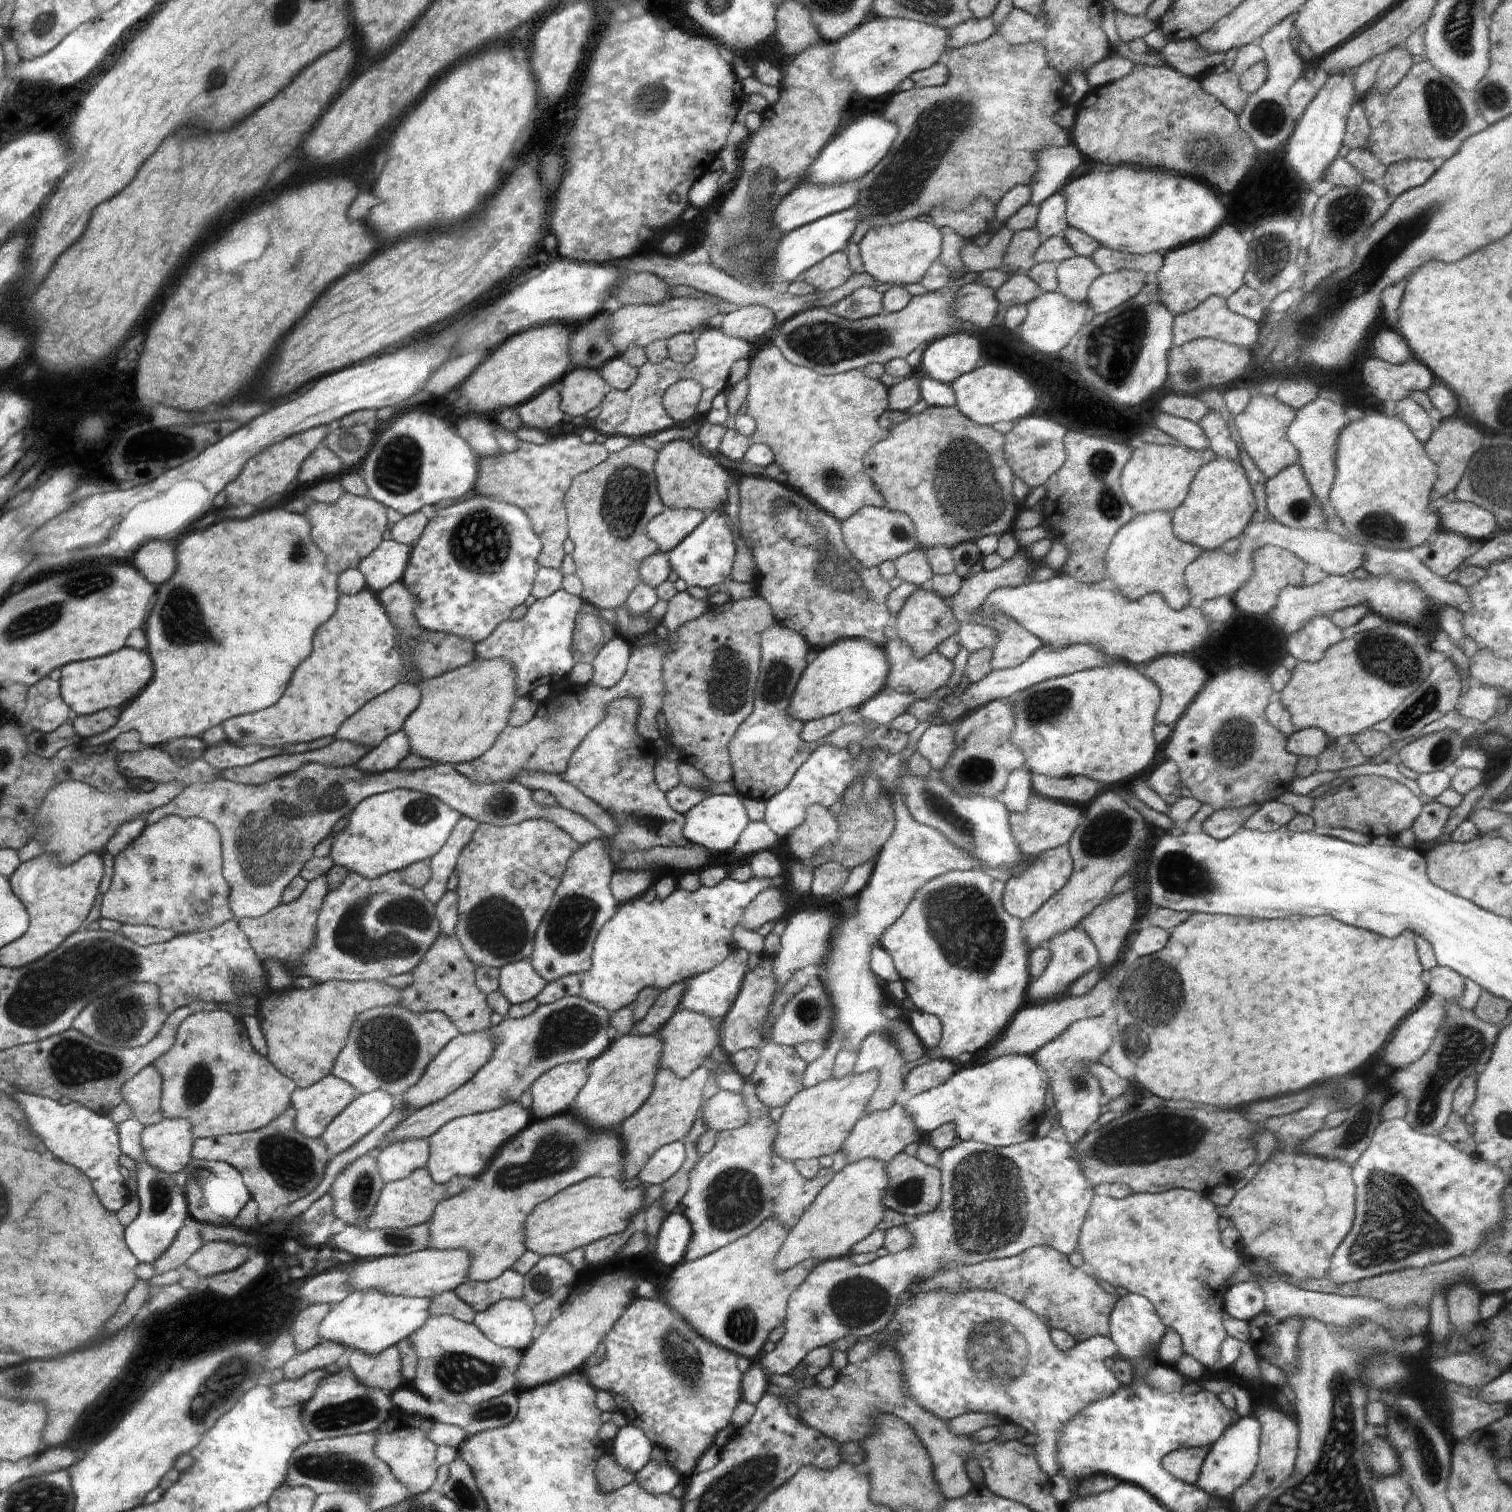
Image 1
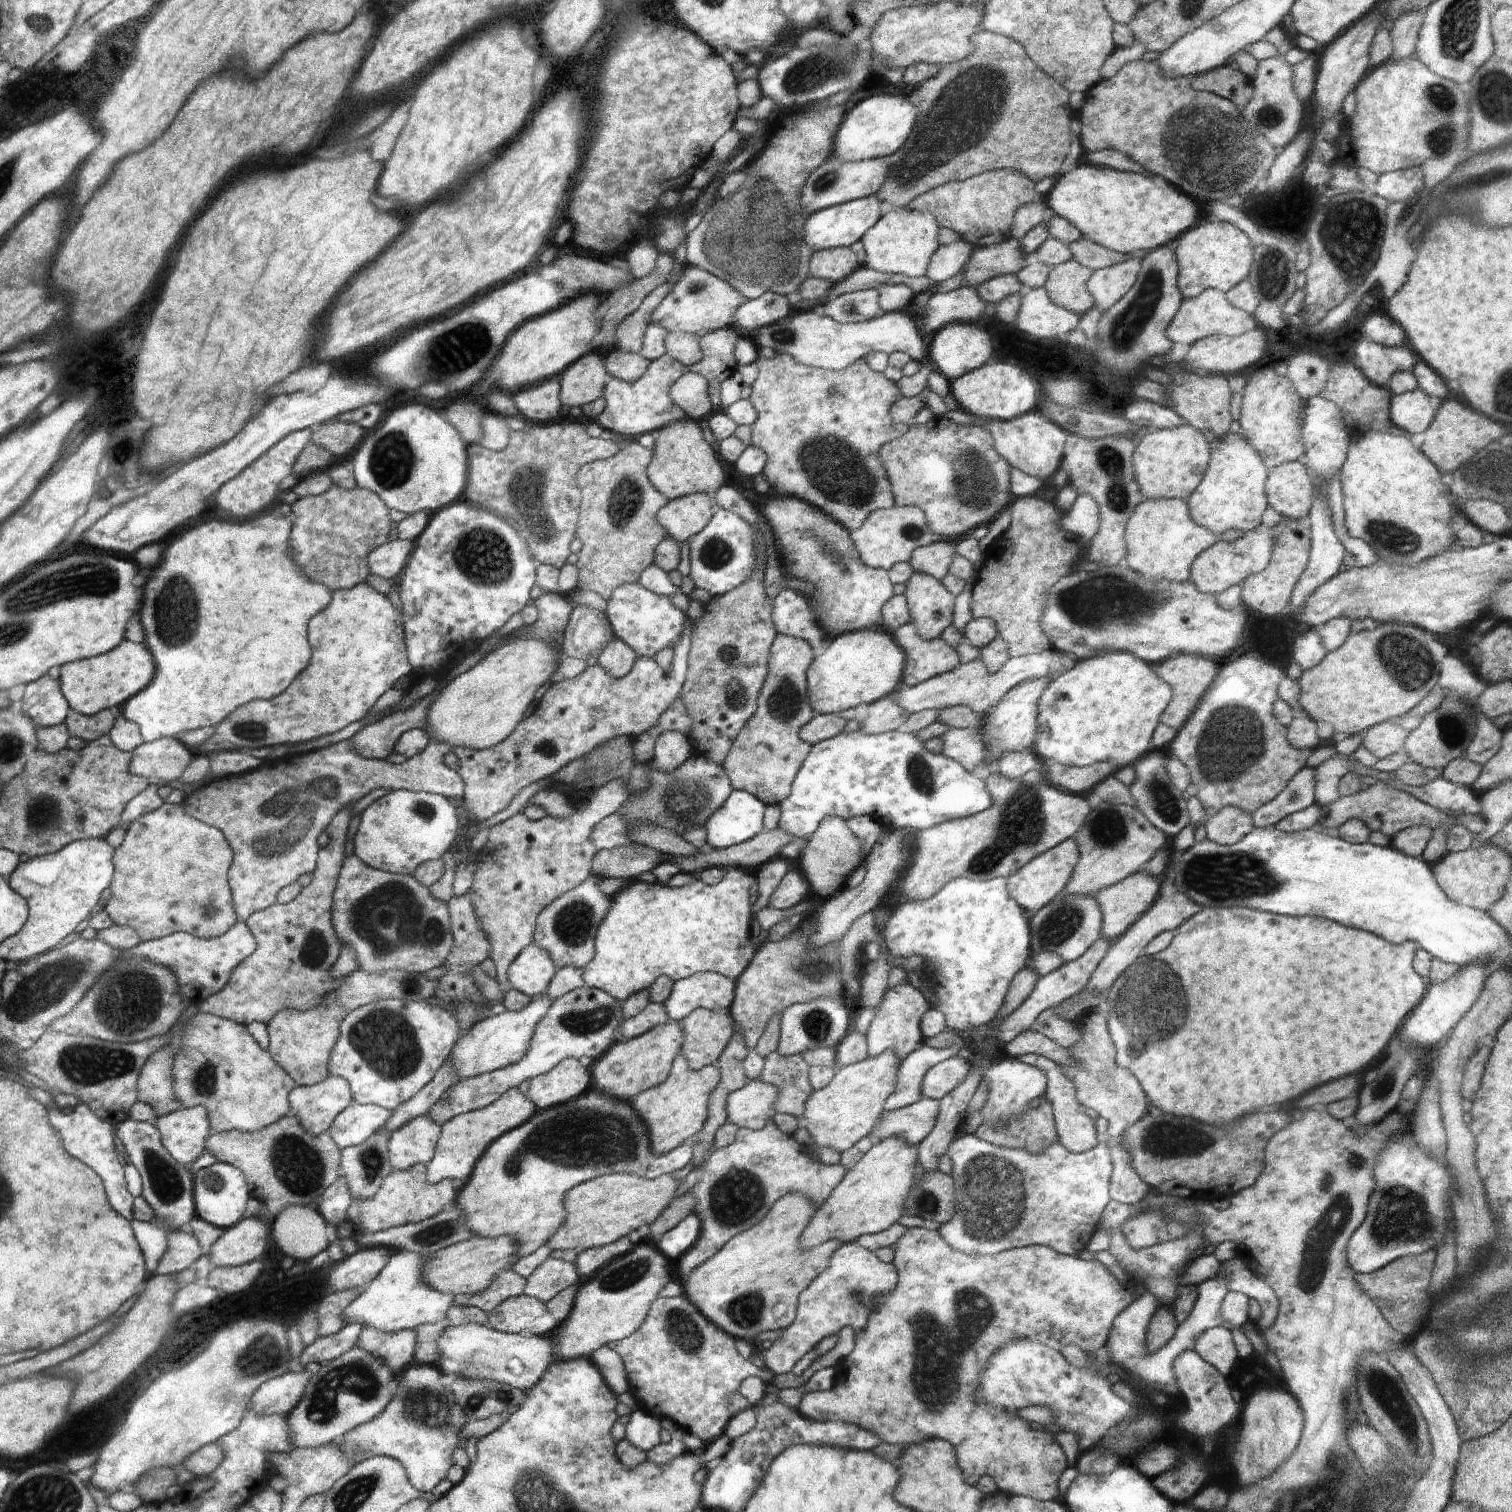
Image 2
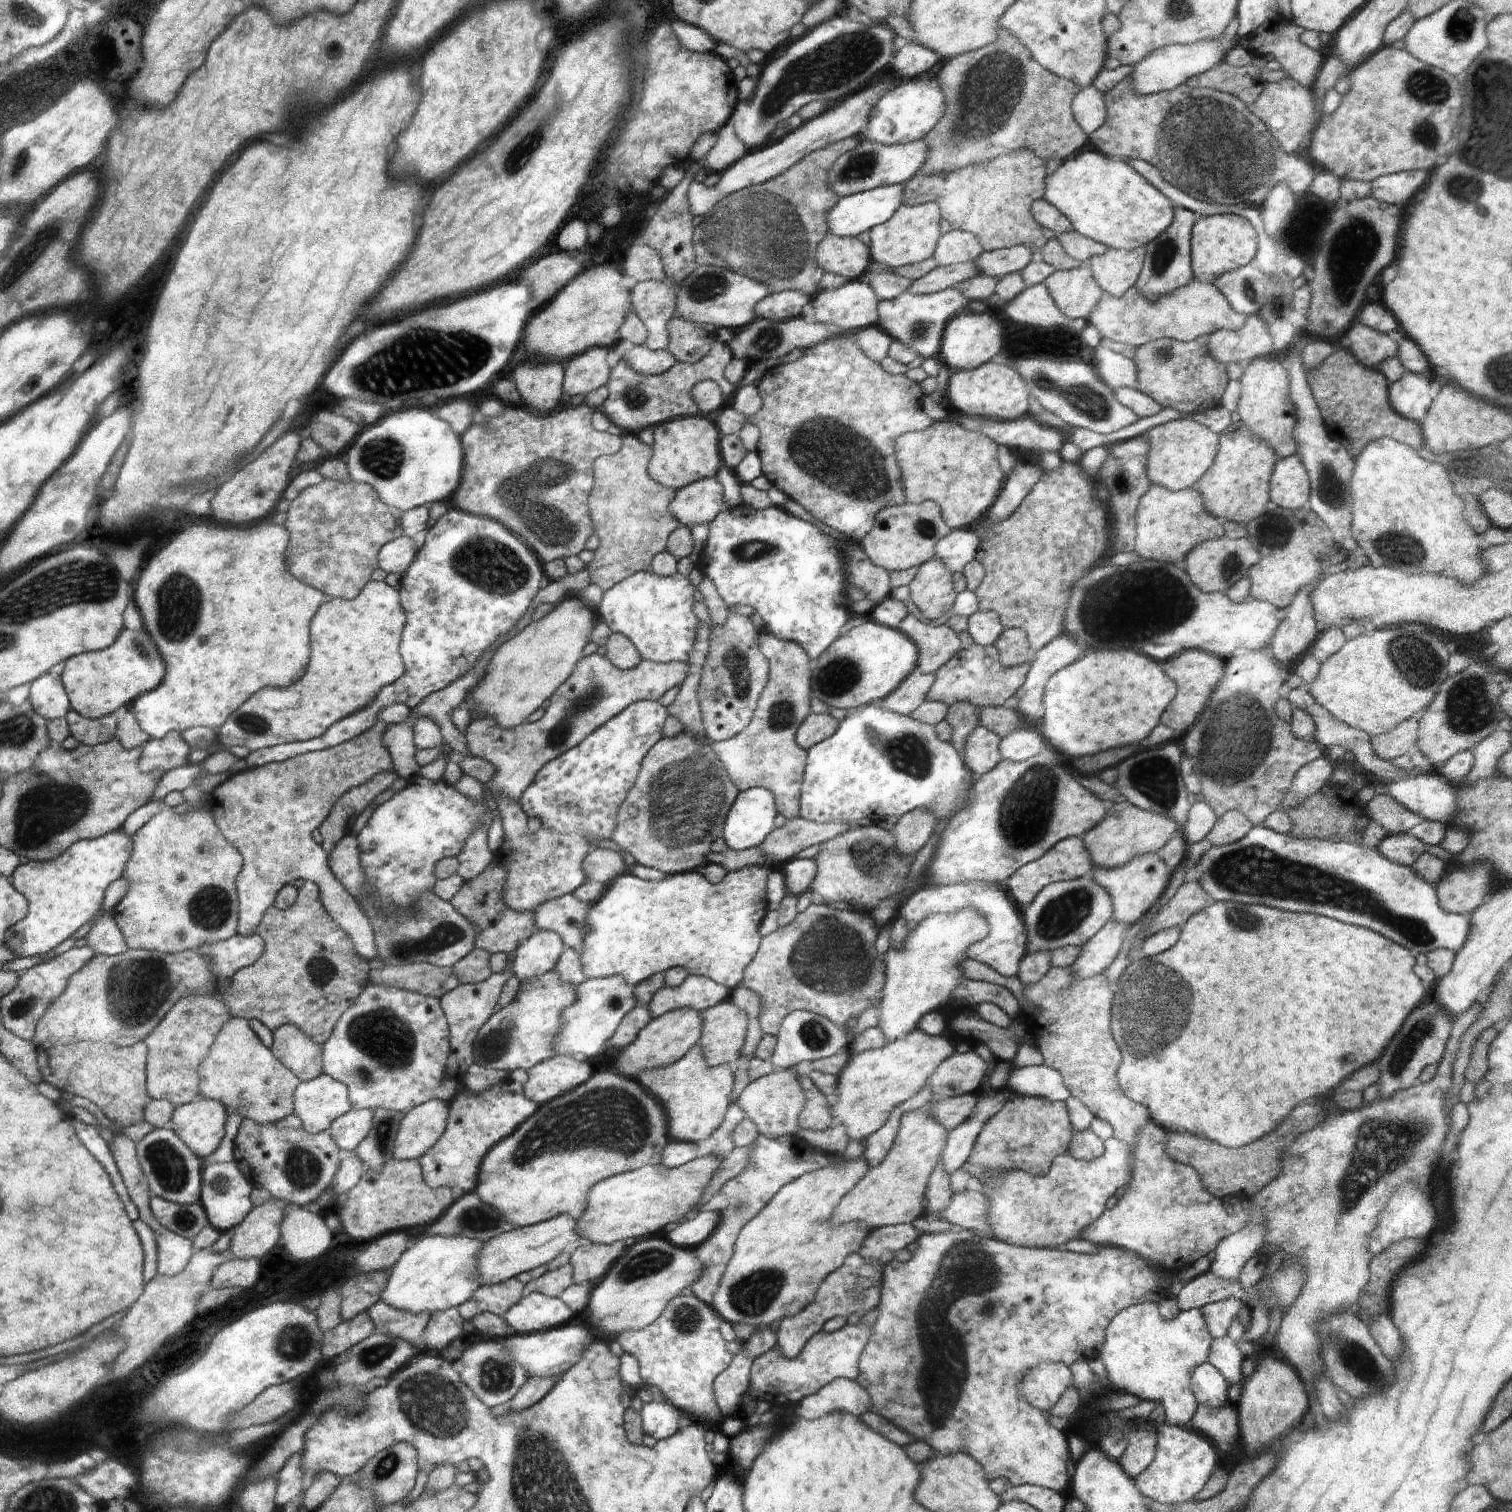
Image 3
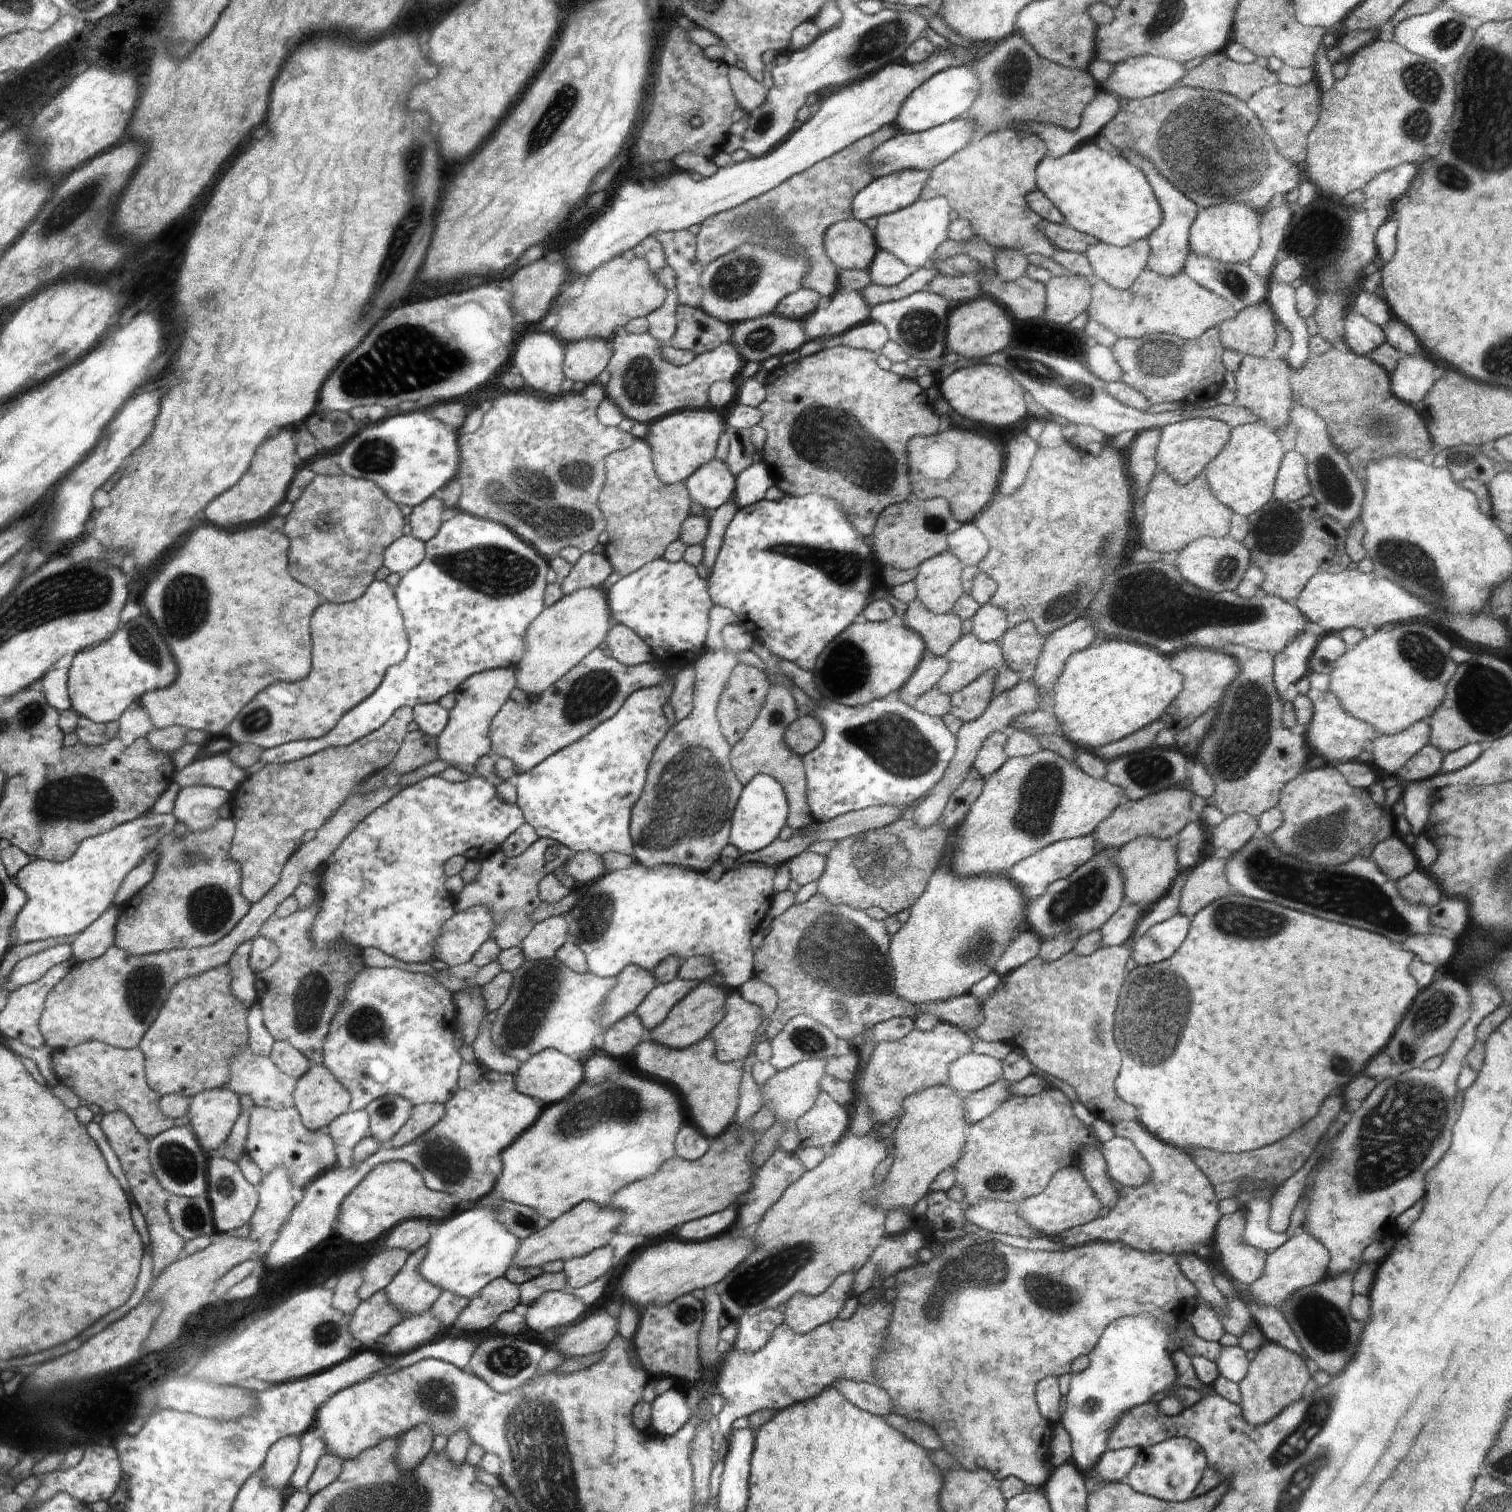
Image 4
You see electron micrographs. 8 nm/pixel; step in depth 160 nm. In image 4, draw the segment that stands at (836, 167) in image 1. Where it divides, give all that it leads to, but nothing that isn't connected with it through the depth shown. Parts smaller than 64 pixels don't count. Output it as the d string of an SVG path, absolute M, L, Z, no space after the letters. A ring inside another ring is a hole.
M961 65L945 68L908 96L904 106L900 109L894 126L902 132L920 132L955 118L964 117L970 105L977 99L979 88L979 78L971 66Z

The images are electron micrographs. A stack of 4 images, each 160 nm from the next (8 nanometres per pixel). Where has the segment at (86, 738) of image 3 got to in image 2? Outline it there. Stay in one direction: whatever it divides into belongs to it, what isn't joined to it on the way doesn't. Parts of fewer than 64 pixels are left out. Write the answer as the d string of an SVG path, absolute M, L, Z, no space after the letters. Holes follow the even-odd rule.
M110 709L103 710L94 716L72 710L67 723L72 736L90 742L109 735L117 723L117 718Z

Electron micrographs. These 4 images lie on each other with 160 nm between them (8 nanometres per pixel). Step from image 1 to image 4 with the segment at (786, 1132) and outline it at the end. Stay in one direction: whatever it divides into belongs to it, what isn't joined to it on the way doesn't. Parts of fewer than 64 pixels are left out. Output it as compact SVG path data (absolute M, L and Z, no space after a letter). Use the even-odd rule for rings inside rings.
M942 1021L929 1031L914 1028L903 1039L877 1042L868 1065L865 1068L864 1064L858 1078L853 1082L857 1093L855 1104L857 1106L859 1102L867 1099L877 1127L891 1118L898 1118L905 1108L904 1102L916 1091L946 1084L951 1064L972 1052L972 1047L972 1039L964 1029Z

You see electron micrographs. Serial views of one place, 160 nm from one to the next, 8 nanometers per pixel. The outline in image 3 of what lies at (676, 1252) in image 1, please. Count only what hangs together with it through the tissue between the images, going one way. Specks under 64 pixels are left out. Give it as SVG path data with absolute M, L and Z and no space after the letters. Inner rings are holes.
M698 1211L696 1216L680 1221L663 1236L677 1247L694 1250L715 1231L719 1222L718 1211Z

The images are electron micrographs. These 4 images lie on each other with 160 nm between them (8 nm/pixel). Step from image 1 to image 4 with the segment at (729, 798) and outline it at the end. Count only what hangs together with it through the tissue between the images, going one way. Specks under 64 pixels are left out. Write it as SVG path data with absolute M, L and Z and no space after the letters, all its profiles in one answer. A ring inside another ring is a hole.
M756 775L750 783L743 785L742 797L734 810L730 843L742 852L760 851L778 838L780 830L786 826L786 818L790 818L790 802L783 785L770 775Z

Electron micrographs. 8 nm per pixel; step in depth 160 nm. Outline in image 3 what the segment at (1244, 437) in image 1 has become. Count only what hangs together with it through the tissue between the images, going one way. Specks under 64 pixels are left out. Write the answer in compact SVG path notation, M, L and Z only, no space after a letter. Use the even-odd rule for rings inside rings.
M1273 356L1256 357L1244 364L1241 384L1241 396L1237 412L1252 436L1268 443L1278 458L1296 453L1297 444L1293 437L1296 424L1295 406L1289 397L1289 372L1282 367L1281 359Z

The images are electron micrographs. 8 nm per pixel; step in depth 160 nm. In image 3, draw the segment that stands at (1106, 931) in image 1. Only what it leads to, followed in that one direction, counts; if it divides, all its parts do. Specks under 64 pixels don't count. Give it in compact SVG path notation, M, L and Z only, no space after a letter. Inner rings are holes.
M1157 852L1133 856L1127 863L1115 867L1094 865L1090 874L1114 897L1114 918L1128 926L1134 925L1134 922L1154 904L1154 900L1164 892L1166 882L1170 878L1168 867Z

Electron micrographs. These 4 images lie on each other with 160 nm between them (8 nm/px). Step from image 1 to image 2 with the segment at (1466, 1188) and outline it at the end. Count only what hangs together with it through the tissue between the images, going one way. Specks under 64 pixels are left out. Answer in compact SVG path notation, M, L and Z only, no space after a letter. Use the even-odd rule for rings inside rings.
M1412 1136L1397 1139L1387 1149L1383 1149L1377 1157L1377 1165L1373 1168L1373 1179L1375 1183L1367 1204L1366 1216L1346 1245L1347 1263L1356 1273L1371 1273L1397 1258L1422 1254L1428 1248L1434 1248L1434 1244L1442 1240L1442 1234L1446 1230L1446 1204L1450 1203L1451 1194L1450 1173L1446 1164L1443 1167L1429 1159L1418 1148Z

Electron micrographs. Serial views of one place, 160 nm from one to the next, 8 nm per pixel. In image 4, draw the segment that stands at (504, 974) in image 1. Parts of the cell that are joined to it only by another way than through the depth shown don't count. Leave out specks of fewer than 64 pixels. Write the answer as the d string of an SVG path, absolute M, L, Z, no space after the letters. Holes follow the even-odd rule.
M562 914L537 922L520 944L525 958L537 961L556 956L559 948L567 942L567 921L566 914Z

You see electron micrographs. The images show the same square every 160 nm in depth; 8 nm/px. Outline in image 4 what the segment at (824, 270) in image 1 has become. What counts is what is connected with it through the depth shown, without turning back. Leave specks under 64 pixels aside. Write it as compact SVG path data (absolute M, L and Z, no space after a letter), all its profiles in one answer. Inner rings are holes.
M843 220L826 232L827 255L840 270L868 270L876 256L876 242L864 222Z

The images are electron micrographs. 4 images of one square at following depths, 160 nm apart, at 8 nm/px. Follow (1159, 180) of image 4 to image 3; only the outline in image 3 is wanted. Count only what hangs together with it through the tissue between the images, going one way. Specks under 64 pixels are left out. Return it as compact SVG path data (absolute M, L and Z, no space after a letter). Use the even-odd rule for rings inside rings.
M1175 206L1175 216L1172 226L1168 227L1156 240L1146 246L1146 258L1143 260L1143 270L1135 284L1141 290L1143 297L1155 301L1162 295L1171 295L1181 286L1194 280L1191 267L1191 230L1194 223L1201 217L1198 213Z

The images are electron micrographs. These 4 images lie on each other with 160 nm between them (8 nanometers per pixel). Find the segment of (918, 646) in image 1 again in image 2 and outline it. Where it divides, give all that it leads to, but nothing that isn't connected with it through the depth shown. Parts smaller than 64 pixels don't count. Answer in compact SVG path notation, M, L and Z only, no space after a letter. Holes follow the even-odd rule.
M915 572L909 578L904 595L920 636L936 638L952 624L956 596L936 577Z

